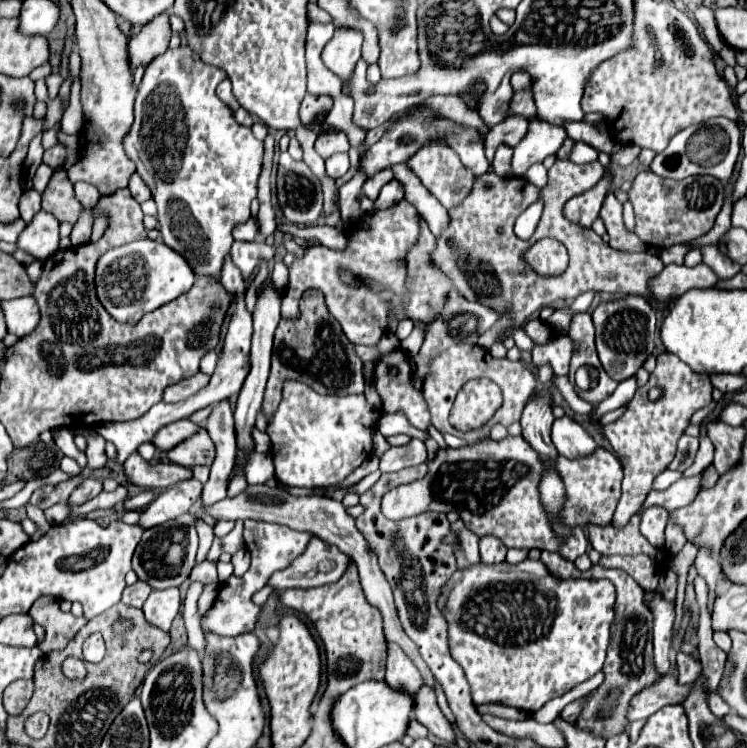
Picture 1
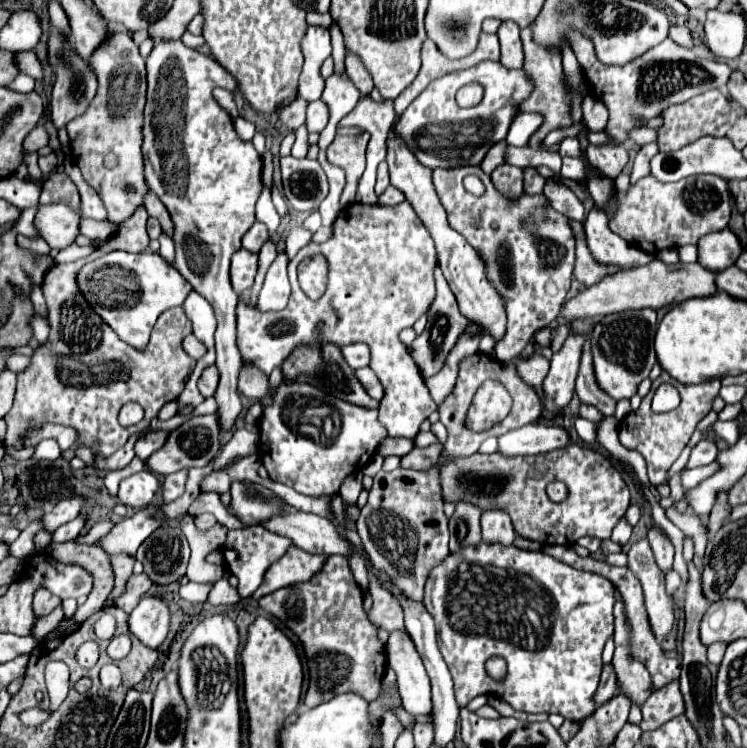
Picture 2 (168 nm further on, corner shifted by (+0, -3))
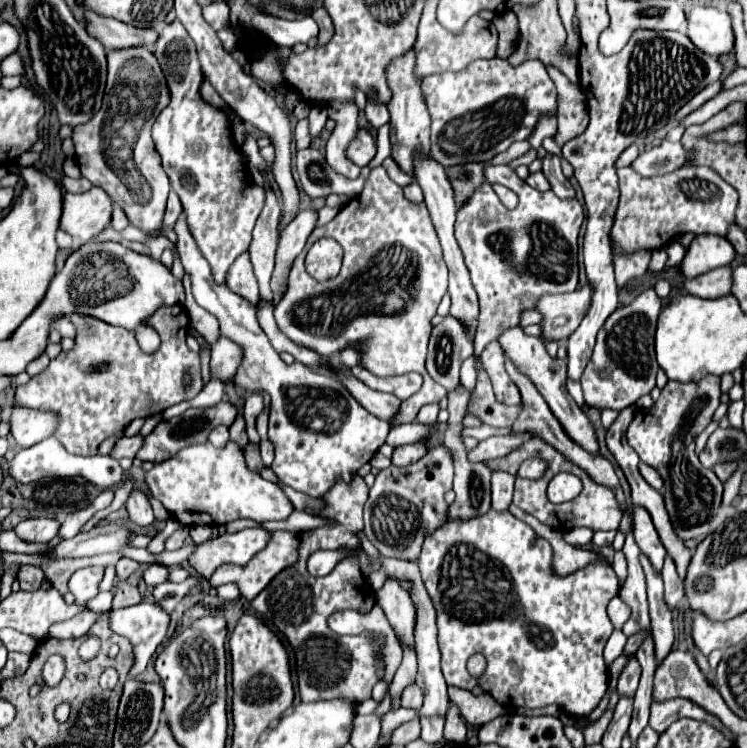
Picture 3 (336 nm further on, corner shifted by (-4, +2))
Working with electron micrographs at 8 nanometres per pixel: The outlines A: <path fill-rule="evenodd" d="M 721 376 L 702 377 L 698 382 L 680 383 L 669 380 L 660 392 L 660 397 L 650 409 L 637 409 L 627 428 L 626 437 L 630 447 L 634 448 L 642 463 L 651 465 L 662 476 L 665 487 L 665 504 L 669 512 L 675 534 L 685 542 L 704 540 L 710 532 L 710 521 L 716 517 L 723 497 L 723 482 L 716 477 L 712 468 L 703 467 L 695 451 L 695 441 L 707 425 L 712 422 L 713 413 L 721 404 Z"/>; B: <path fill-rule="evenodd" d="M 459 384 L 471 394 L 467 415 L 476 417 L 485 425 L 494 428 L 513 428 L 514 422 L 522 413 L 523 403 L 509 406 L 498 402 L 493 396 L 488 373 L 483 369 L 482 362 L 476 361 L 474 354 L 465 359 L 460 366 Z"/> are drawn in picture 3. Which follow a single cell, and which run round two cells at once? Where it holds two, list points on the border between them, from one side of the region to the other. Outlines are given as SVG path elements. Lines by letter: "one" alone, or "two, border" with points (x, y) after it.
A: one
B: two, border (477, 361), (474, 367), (477, 379), (471, 394)

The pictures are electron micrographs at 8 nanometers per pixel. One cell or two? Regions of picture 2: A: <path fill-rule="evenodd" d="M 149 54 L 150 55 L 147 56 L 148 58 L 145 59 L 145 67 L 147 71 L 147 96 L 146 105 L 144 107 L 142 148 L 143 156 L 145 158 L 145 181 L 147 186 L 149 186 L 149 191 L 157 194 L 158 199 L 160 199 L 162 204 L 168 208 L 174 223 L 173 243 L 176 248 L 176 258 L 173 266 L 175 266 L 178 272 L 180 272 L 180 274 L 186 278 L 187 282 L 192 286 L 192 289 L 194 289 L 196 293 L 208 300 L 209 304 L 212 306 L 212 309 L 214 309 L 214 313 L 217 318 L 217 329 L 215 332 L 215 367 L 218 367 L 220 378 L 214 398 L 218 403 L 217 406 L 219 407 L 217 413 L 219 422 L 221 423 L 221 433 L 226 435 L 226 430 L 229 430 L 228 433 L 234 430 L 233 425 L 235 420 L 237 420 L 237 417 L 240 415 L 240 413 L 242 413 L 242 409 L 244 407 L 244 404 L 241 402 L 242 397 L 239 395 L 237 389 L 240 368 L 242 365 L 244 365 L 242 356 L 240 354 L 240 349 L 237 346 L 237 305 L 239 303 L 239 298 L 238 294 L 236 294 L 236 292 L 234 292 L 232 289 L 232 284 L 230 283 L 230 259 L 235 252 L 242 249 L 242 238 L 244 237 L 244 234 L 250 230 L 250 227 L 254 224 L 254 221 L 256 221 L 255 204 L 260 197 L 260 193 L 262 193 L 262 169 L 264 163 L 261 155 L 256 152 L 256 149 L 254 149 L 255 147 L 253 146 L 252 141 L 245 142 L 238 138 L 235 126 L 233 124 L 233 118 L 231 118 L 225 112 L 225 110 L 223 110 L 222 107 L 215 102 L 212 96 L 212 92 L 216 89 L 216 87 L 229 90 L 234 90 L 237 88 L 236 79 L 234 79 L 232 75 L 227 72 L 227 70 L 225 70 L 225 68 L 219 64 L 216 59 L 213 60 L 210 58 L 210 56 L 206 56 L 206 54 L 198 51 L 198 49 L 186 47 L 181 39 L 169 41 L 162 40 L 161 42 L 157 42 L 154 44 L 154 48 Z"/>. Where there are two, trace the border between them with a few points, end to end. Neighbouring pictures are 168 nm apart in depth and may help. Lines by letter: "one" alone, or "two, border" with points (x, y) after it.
A: one

